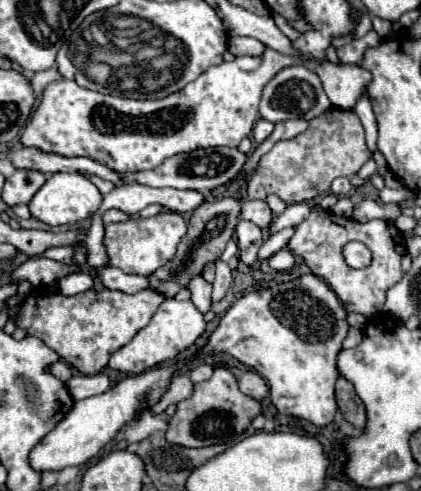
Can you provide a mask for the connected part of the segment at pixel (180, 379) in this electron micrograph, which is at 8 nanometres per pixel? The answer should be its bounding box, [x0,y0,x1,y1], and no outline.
[144,373,192,415]

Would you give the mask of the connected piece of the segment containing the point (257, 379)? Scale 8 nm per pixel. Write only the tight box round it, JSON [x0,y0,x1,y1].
[238,371,268,401]

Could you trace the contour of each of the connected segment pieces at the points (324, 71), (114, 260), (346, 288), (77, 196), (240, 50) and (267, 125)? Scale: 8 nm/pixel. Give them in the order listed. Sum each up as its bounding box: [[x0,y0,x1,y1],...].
[[304,59,372,111],[104,211,186,277],[288,203,404,317],[28,173,102,225],[228,37,264,55],[252,119,274,143]]

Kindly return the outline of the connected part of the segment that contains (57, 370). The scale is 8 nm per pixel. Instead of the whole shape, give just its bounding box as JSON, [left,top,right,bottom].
[52,361,72,383]

